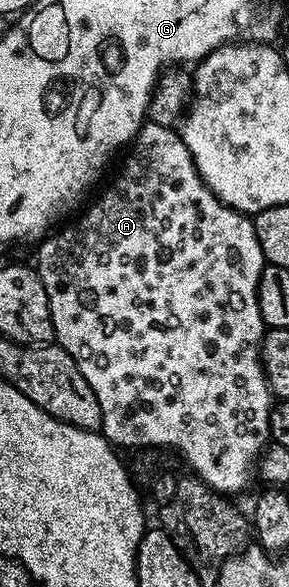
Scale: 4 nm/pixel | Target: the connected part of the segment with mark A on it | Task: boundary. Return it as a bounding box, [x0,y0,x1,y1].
[37,122,273,494]

